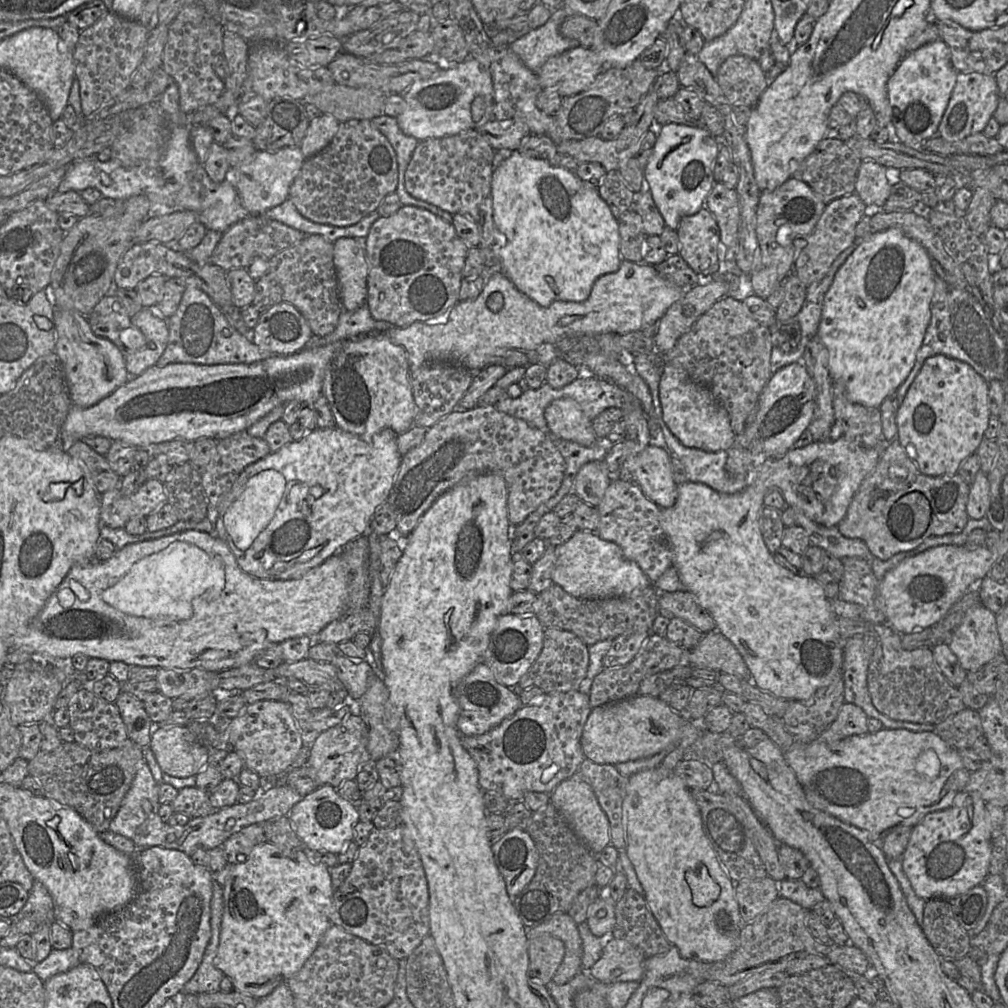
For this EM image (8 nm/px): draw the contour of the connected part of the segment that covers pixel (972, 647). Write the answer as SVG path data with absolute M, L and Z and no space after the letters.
M983 604L972 605L954 630L948 646L965 671L979 670L1002 653L996 614Z

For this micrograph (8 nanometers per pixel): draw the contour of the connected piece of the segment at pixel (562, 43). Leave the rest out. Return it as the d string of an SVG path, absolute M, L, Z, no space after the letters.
M564 6L553 11L545 24L512 42L509 45L511 50L526 67L538 72L550 57L579 46L578 41L565 38L560 33L561 24L570 15L576 14Z

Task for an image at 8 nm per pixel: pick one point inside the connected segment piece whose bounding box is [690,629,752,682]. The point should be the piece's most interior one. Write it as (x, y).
(714, 651)

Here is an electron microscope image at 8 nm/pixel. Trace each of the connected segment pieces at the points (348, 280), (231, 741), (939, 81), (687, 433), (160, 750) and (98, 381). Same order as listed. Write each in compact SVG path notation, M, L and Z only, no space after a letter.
M344 237L333 243L334 265L341 306L355 311L366 303L368 265L355 239Z
M261 700L247 704L224 730L224 741L244 761L245 768L263 775L284 775L303 746L302 731L288 706L280 700Z
M942 39L924 44L902 58L886 85L891 123L900 143L917 147L938 131L957 75L958 71L951 63L949 47Z
M664 361L659 398L665 424L684 446L715 452L727 451L734 445L736 434L726 409L714 398L709 388L691 380L681 367Z
M187 726L158 727L150 748L162 772L172 777L196 776L211 761L211 751L196 740Z
M55 308L54 325L57 334L55 353L62 363L73 405L91 407L131 378L120 350L111 341L96 336L86 316Z

